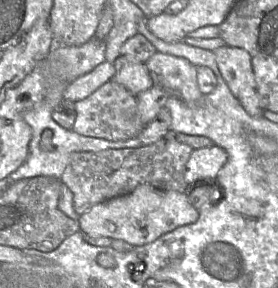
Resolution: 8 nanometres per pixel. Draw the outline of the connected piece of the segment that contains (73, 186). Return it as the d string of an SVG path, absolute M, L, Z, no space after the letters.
M162 138L154 144L134 149L76 152L71 155L60 181L72 192L74 210L79 216L84 214L93 205L129 194L142 184L148 184L161 190L173 190L180 193L186 193L188 195L190 186L185 181L184 168L193 150L194 149L189 145Z

